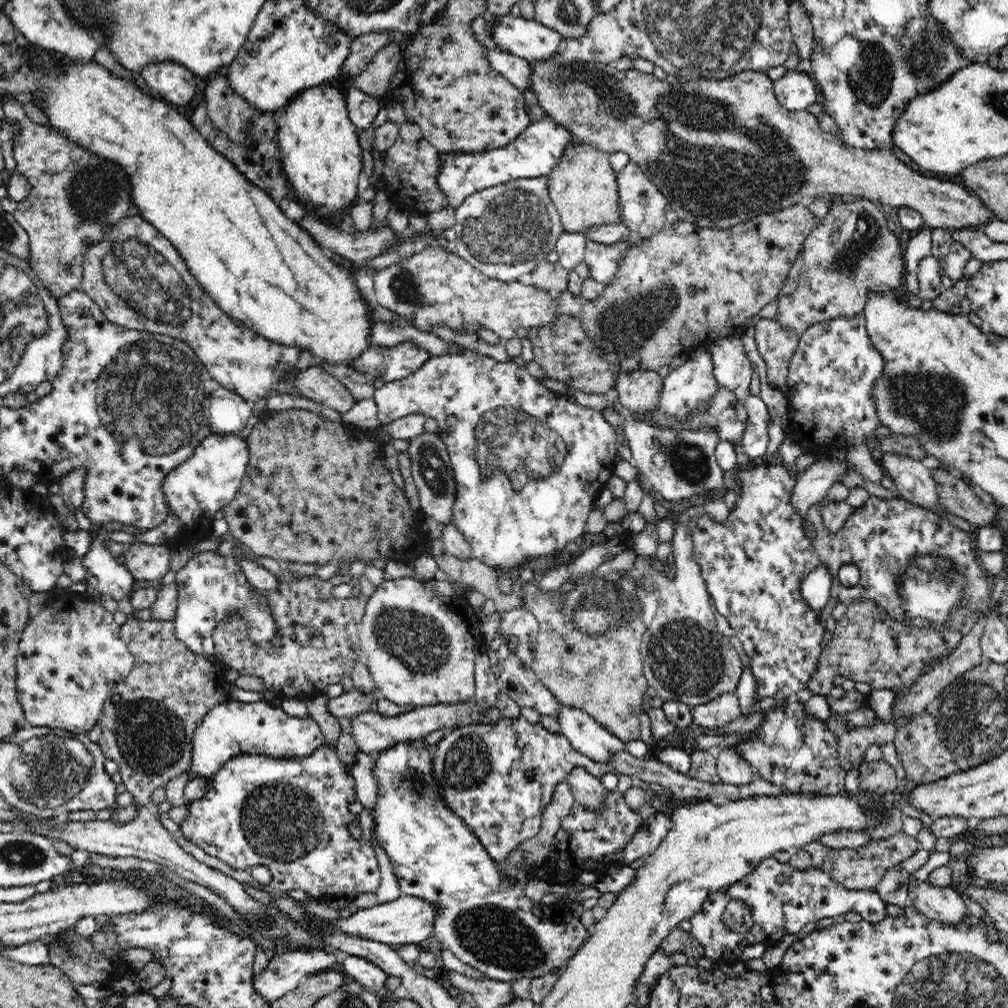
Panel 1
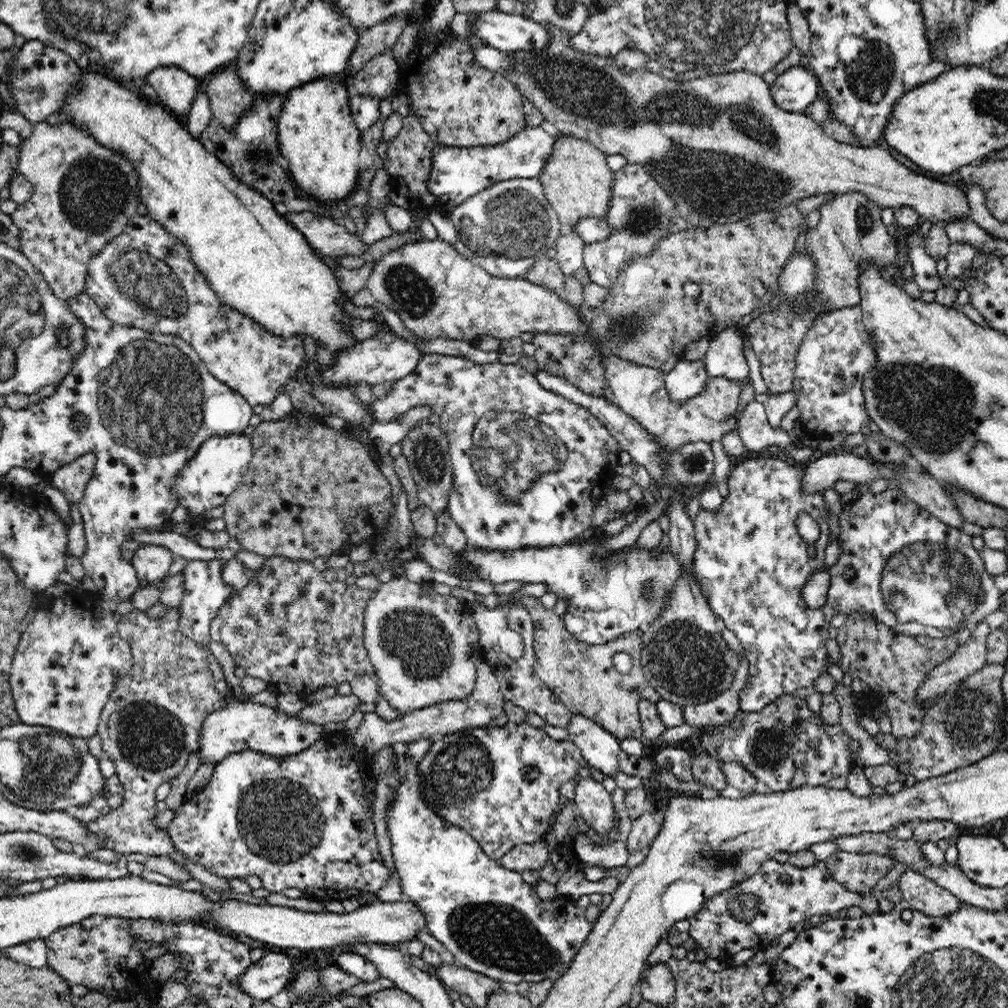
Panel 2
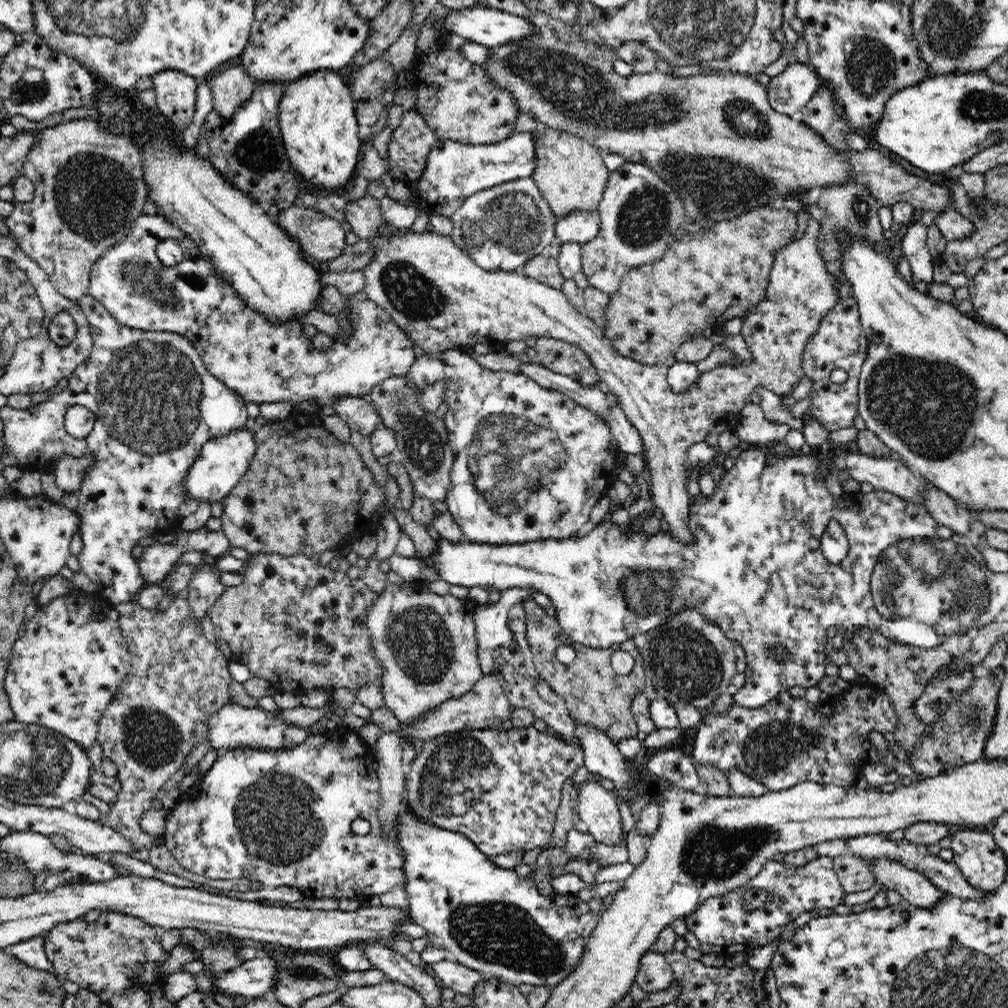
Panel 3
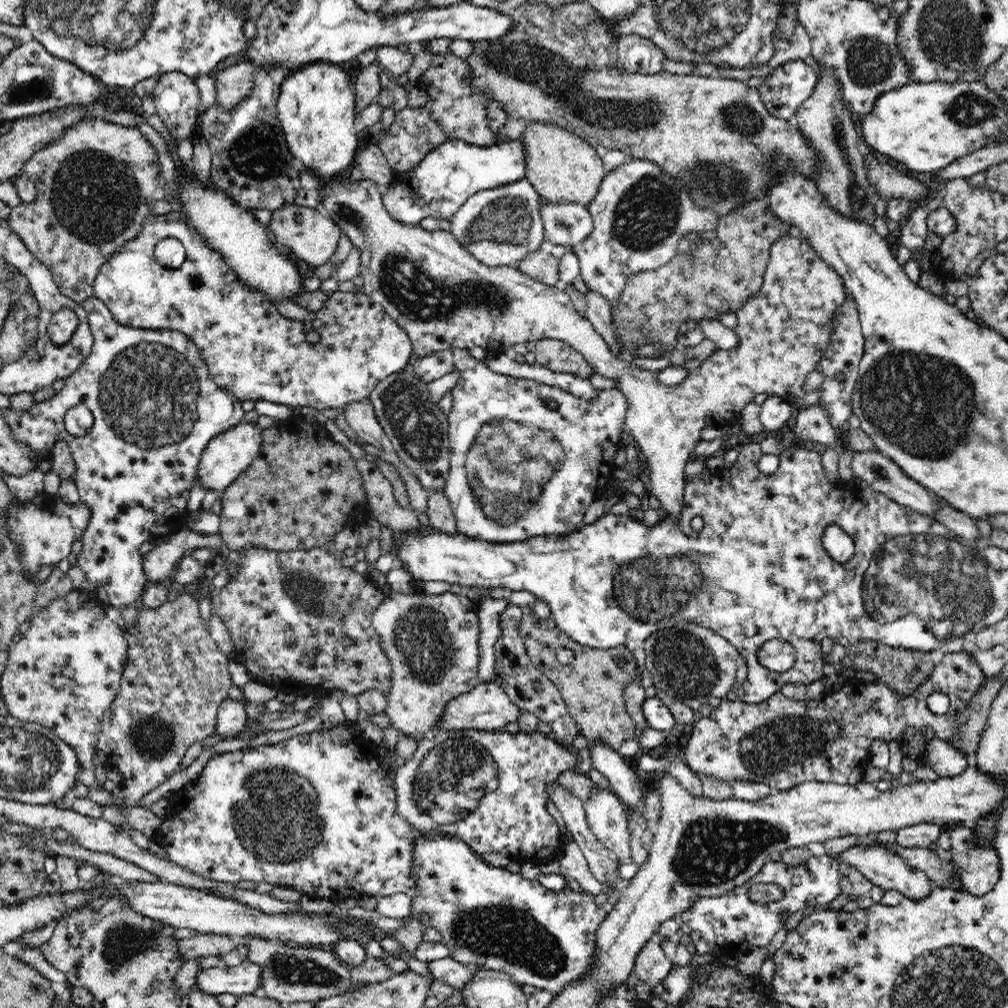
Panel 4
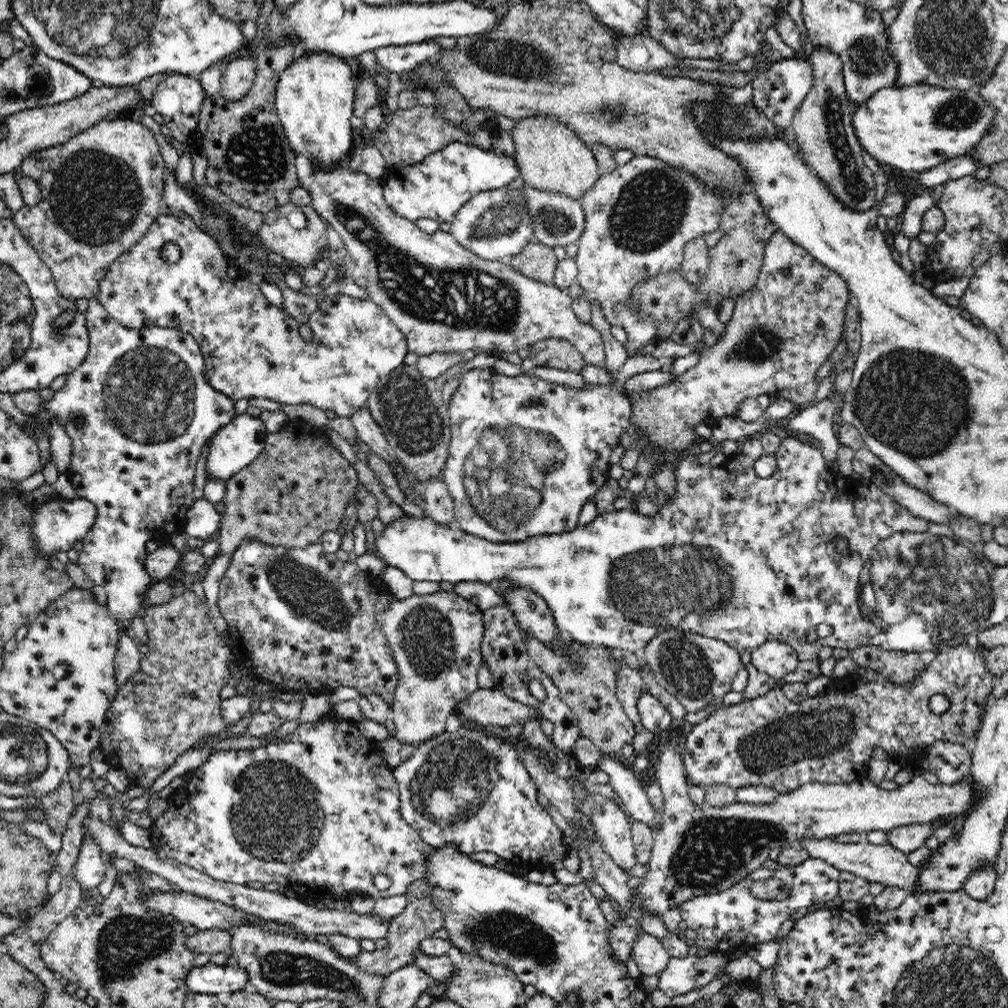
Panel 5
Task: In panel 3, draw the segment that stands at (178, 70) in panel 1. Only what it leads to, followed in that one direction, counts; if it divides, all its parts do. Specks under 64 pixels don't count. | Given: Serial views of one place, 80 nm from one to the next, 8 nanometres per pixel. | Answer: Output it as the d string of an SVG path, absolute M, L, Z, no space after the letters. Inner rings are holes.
M166 70L151 78L157 110L174 130L182 132L190 126L195 114L199 80L176 70Z

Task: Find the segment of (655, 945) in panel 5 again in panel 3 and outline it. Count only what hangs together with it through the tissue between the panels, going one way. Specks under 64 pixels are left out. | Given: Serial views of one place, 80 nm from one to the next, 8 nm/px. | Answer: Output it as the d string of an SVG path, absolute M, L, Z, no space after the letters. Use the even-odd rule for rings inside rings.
M653 948L644 953L640 959L635 981L648 994L667 989L674 981L672 967L666 962L665 955Z

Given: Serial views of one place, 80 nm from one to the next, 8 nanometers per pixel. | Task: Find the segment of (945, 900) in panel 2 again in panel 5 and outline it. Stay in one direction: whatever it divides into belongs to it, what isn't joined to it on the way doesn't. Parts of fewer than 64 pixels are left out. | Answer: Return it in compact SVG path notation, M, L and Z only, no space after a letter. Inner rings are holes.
M821 838L800 840L797 843L800 847L809 851L812 858L822 858L828 864L835 866L840 871L848 871L856 876L865 878L868 882L880 882L885 887L900 887L907 894L914 894L916 883L919 877L919 867L913 866L905 853L894 848L890 843L870 844L850 843L844 844L836 838Z

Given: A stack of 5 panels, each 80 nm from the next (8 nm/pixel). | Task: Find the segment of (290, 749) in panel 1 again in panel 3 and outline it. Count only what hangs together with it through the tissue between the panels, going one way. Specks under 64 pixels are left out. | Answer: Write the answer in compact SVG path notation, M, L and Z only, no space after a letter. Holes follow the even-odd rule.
M230 702L222 709L215 712L208 720L208 740L214 748L238 748L238 746L250 746L250 748L264 749L292 749L306 740L308 732L297 726L280 724L274 713L266 714L262 708L244 708L242 705Z

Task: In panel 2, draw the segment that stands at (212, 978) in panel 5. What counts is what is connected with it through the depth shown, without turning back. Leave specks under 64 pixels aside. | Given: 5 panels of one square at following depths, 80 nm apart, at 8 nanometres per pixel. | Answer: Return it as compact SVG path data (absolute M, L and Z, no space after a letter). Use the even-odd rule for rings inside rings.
M275 949L251 964L246 974L238 980L238 985L252 995L257 1002L270 1001L282 990L286 990L298 961Z

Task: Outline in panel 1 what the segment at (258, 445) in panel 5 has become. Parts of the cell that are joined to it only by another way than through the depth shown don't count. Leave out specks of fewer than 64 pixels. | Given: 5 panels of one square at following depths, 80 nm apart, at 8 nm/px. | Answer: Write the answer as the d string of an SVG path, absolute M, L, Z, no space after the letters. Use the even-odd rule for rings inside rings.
M211 434L196 446L192 456L178 464L162 480L164 502L168 512L184 522L182 541L200 542L212 534L214 512L234 500L248 466L248 443L238 435Z

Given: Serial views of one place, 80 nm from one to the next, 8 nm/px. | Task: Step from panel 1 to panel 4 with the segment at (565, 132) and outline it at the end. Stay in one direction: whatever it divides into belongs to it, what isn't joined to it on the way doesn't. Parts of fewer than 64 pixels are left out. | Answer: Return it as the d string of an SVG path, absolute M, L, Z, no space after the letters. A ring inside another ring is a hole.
M505 137L503 140L500 140L498 143L490 146L476 146L468 144L467 142L461 141L460 139L448 139L446 142L442 142L434 148L434 150L429 151L429 153L424 157L422 162L419 162L419 165L416 166L415 169L411 170L412 172L406 173L397 173L397 179L390 188L387 188L382 193L382 202L384 203L384 208L388 211L388 214L392 216L392 218L396 219L398 222L402 222L404 224L418 225L420 220L423 218L428 218L431 216L432 218L442 219L442 220L450 220L454 213L466 202L467 198L470 198L473 194L481 192L482 190L491 190L493 187L502 187L507 186L509 183L514 183L520 181L521 179L526 178L527 173L527 157L526 157L526 145L524 145L523 139L518 138L517 140L511 140Z

